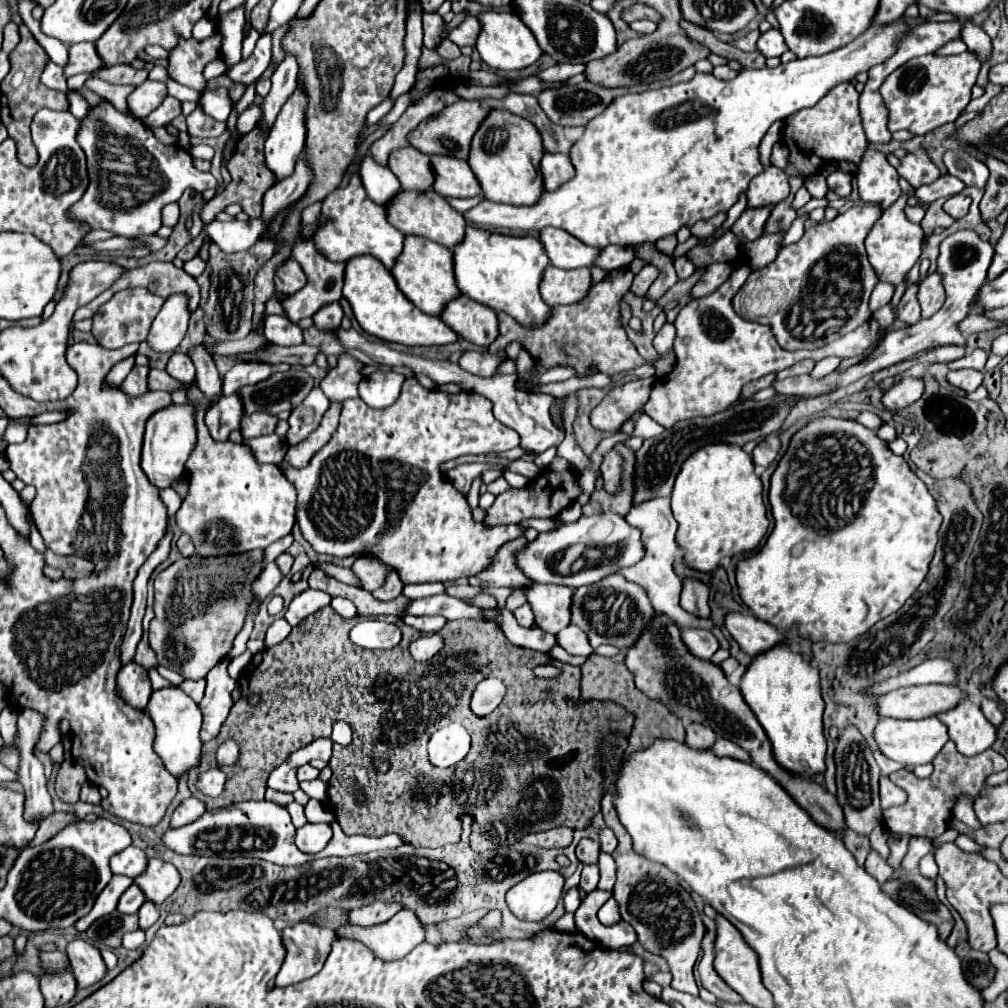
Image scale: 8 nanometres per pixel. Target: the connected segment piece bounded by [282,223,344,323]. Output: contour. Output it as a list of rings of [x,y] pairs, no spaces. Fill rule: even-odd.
[[[300,223],[298,233],[296,233],[296,239],[294,239],[294,243],[292,243],[292,247],[290,247],[292,257],[302,265],[304,273],[308,275],[308,283],[300,289],[300,293],[294,293],[292,297],[288,297],[288,299],[282,301],[284,315],[286,315],[292,323],[298,323],[298,321],[304,319],[304,317],[312,317],[322,305],[332,303],[332,301],[336,301],[336,299],[342,297],[344,263],[328,261],[328,259],[316,249],[316,243],[314,243],[312,237],[314,237],[314,235],[310,235],[310,237],[304,237],[304,235],[302,235],[302,223]]]

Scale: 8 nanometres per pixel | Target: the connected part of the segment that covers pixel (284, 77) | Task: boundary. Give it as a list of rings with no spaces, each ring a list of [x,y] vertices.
[[[286,55],[272,75],[272,89],[264,97],[264,105],[262,105],[264,119],[258,125],[273,126],[280,107],[294,93],[296,85],[298,85],[298,59],[296,55]]]

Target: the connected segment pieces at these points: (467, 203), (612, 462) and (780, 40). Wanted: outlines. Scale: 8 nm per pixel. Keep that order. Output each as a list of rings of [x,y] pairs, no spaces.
[[[446,197],[446,201],[460,213],[468,211],[472,205],[478,205],[482,201],[482,197],[474,197],[474,199],[456,199],[456,197]]]
[[[610,451],[610,453],[604,457],[602,473],[604,473],[604,483],[606,483],[606,489],[608,489],[608,491],[616,491],[616,489],[618,489],[620,465],[622,465],[622,459],[620,459],[620,455],[618,455],[616,451]]]
[[[770,29],[760,35],[758,39],[758,51],[764,57],[780,57],[784,51],[788,51],[788,45],[778,29]]]

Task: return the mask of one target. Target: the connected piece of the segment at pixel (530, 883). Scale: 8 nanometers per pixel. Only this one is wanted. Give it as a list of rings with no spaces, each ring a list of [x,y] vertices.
[[[558,871],[532,873],[506,893],[508,909],[524,921],[542,921],[562,899],[564,877]]]

